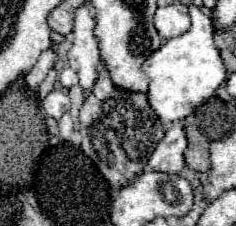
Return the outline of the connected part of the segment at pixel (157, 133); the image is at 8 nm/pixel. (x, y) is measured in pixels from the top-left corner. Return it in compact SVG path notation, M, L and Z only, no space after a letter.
M102 67L98 81L80 107L80 127L82 151L94 161L114 189L130 185L144 171L148 155L152 155L154 147L164 139L164 125L150 107L148 95L118 89L106 67Z

